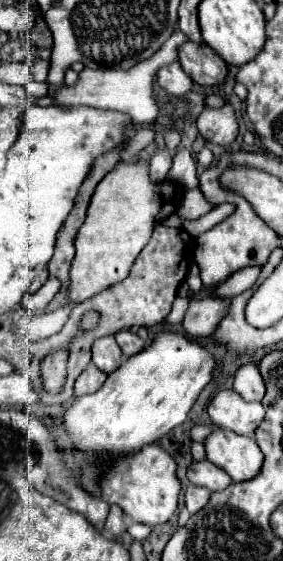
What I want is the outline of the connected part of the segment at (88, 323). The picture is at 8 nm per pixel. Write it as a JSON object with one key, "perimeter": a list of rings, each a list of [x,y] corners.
{"perimeter":[[[95,310],[85,312],[85,316],[81,318],[81,332],[93,330],[97,326],[97,322],[99,322],[99,312],[95,312]]]}

